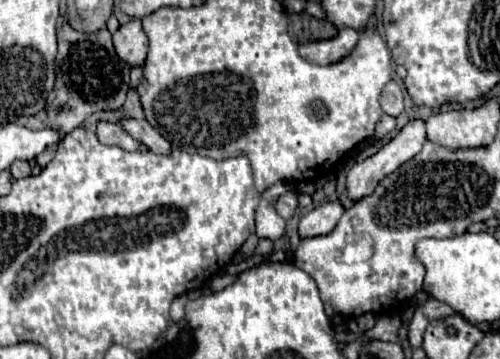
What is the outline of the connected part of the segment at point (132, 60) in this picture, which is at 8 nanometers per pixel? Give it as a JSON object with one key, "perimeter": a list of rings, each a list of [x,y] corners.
{"perimeter":[[[130,20],[114,32],[116,54],[130,66],[142,66],[148,52],[148,38],[140,20]]]}

